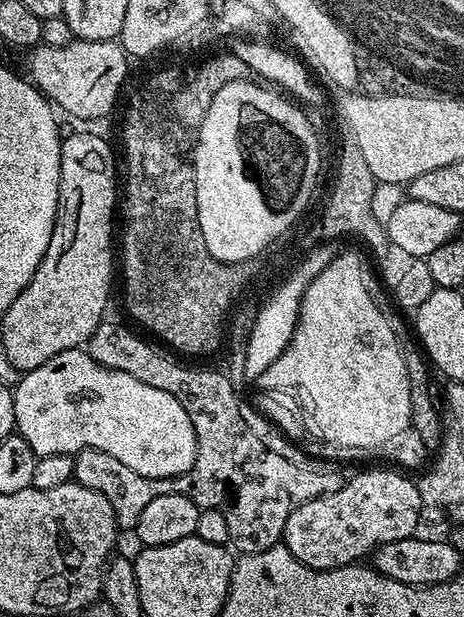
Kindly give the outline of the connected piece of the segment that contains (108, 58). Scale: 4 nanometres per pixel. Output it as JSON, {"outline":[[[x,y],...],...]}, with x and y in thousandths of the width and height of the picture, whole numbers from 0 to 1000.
{"outline":[[[157,63],[140,76],[114,76],[91,70],[56,88],[56,123],[69,138],[110,165],[121,178],[172,190],[179,196],[205,196],[222,190],[248,170],[265,130],[274,125],[278,89],[254,65],[172,66]]]}

